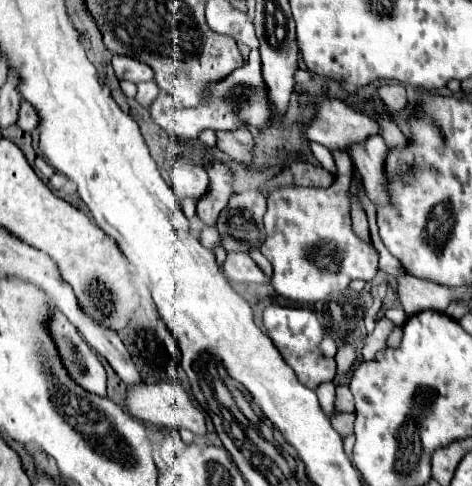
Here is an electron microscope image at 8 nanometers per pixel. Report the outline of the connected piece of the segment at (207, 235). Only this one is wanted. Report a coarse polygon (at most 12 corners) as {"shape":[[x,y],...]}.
{"shape":[[203,228],[201,244],[209,250],[221,246],[217,228]]}

